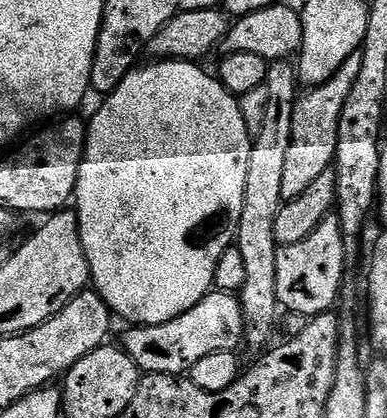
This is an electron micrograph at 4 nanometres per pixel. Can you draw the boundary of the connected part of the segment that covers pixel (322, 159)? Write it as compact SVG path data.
M356 53L327 79L327 83L302 92L297 99L295 119L291 127L291 147L287 147L287 164L283 170L283 202L294 201L319 175L330 172L333 156L337 153L337 136L339 135L339 115L343 111L343 103L347 103L347 95L359 75L359 67L363 67L363 55Z

